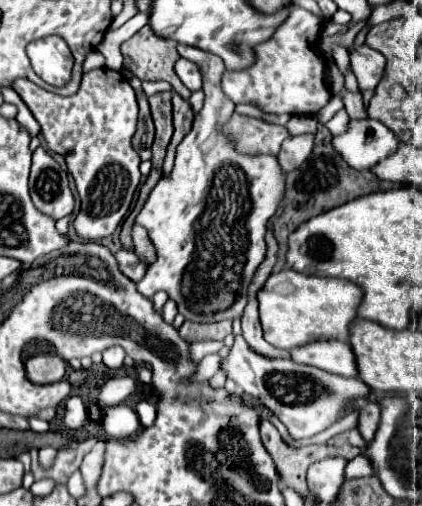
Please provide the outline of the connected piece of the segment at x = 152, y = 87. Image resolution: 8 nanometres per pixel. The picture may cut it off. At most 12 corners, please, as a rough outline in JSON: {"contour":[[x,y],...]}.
{"contour":[[143,81],[147,97],[171,91],[166,81]]}

